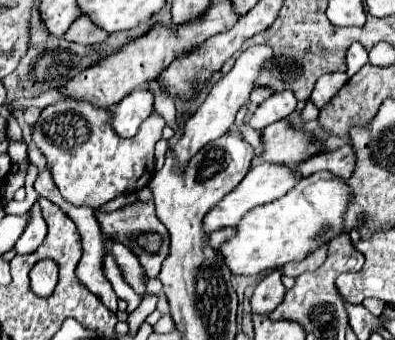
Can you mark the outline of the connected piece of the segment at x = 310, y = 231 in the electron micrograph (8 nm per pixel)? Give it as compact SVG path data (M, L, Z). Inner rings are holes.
M330 172L302 178L286 196L250 210L242 222L238 222L236 234L222 242L218 254L236 276L254 276L302 260L312 250L328 244L334 236L344 232L342 214L346 212L348 202L350 188Z

